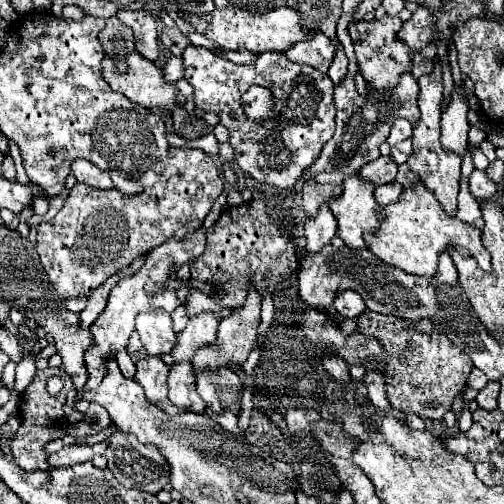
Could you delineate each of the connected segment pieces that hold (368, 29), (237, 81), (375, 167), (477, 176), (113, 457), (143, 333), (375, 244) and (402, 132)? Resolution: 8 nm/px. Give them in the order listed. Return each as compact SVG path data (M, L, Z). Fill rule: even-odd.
M384 16L380 20L358 20L348 26L354 50L356 50L356 60L360 74L366 78L368 84L372 84L372 90L382 90L386 86L396 86L400 82L400 76L410 72L412 66L412 50L408 48L406 42L398 38L398 30L402 28L402 22L398 16Z
M190 44L184 50L182 58L186 68L184 78L196 90L196 106L206 112L216 112L220 116L220 122L230 132L230 146L236 152L236 164L258 182L276 186L280 190L292 188L296 184L296 178L300 178L304 168L308 168L316 160L316 154L320 154L322 146L334 134L334 82L312 66L288 62L286 56L280 56L276 52L264 52L258 56L256 62L236 66L234 62L216 56L206 48ZM252 84L262 84L264 88L274 90L274 122L252 122L244 116L240 96Z
M380 155L380 158L376 162L370 162L368 166L360 168L358 176L364 180L364 182L370 182L374 186L382 186L382 184L390 184L394 182L396 178L396 172L398 172L398 166L392 158L388 156Z
M474 170L470 176L470 194L474 200L498 198L498 186L486 176L484 170Z
M114 432L110 436L110 445L105 451L107 468L126 486L146 490L150 494L158 494L168 484L168 466L164 466L164 458L160 458L160 452L154 446L144 446L138 442L134 434L128 432ZM136 478L136 480L132 480Z
M164 310L144 312L136 318L136 332L140 334L142 346L150 356L170 354L176 346L176 332L172 330L170 314Z
M420 182L414 188L404 190L396 204L384 208L384 222L380 224L378 232L364 234L364 240L368 242L368 250L372 250L372 254L376 254L384 264L396 266L414 276L432 278L438 270L438 256L450 248L466 250L484 272L492 270L490 254L482 244L482 232L476 226L460 222L458 218L450 218L442 210L436 196Z
M399 118L391 127L387 142L392 147L396 143L404 140L404 138L408 138L410 134L412 134L412 124L405 118Z

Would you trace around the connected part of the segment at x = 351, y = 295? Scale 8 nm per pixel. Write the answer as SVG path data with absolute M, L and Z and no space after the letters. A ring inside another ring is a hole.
M344 290L340 292L336 298L334 298L334 308L338 310L338 314L342 318L356 318L360 316L366 306L364 306L364 300L360 298L360 294L356 294L354 290Z

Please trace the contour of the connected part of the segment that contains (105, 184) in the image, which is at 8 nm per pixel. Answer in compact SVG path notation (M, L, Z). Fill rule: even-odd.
M88 160L72 162L72 174L76 176L78 182L84 182L92 188L112 188L114 186L110 180L110 174L104 174L104 170L100 170Z

